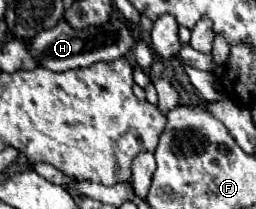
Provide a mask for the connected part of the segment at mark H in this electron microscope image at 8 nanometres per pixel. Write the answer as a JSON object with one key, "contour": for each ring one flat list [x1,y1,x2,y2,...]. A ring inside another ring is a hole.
{"contour":[[112,17,102,25,92,25,86,29,74,29,68,25,66,19,60,19,58,25,52,29,44,29,38,33,30,43,30,53,34,59,38,59,40,67,46,67,50,71,66,71,66,69,80,69,88,67,98,61,114,61,124,57,134,47,134,37,124,19]]}

